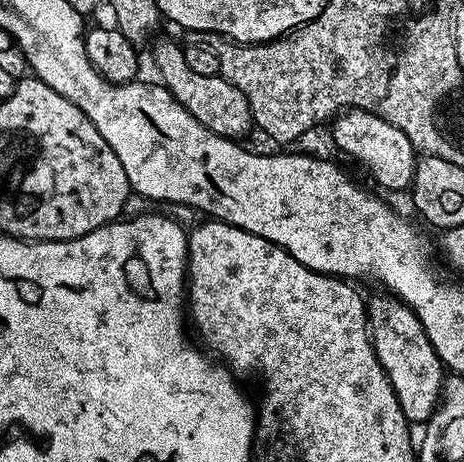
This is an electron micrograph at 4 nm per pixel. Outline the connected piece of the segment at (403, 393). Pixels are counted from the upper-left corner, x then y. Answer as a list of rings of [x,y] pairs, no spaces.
[[[389,293],[369,296],[366,304],[366,325],[370,328],[370,340],[374,346],[376,357],[396,393],[396,401],[400,401],[400,409],[406,422],[411,425],[424,425],[432,417],[438,407],[438,393],[444,378],[444,368],[432,341],[428,341],[428,333],[424,333],[424,325],[420,325],[418,314],[401,299],[395,299]]]

